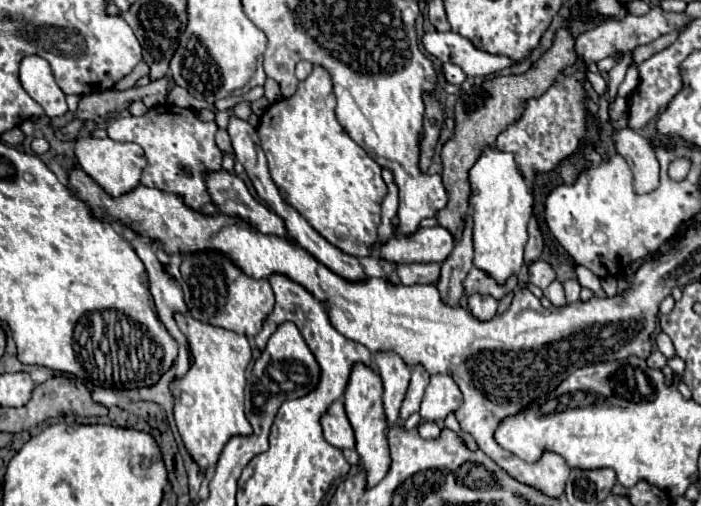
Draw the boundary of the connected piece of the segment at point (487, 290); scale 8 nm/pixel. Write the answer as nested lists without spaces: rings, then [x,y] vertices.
[[[471,268],[471,272],[467,274],[465,282],[465,294],[473,294],[473,292],[479,292],[479,294],[491,294],[495,296],[497,300],[501,300],[507,292],[513,292],[517,288],[517,276],[509,276],[505,284],[499,284],[493,276],[489,276],[485,270],[479,270],[479,268]]]

